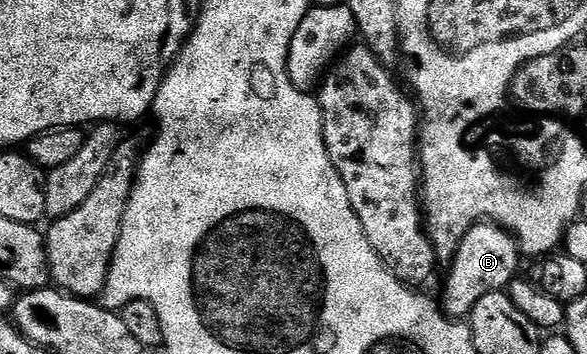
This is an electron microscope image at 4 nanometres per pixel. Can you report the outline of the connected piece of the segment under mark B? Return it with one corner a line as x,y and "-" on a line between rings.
490,221
475,224
469,229
469,233
465,233
450,260
451,268
447,271
447,284
443,287
443,299
441,298
444,315
448,319
462,320
470,316
481,297
510,288
517,279
515,270
519,267
519,259
521,260
519,244
511,232

